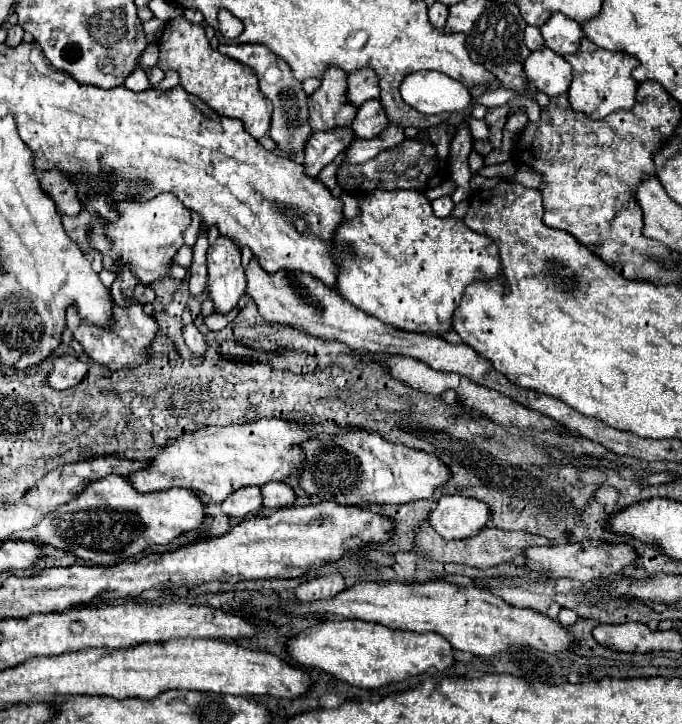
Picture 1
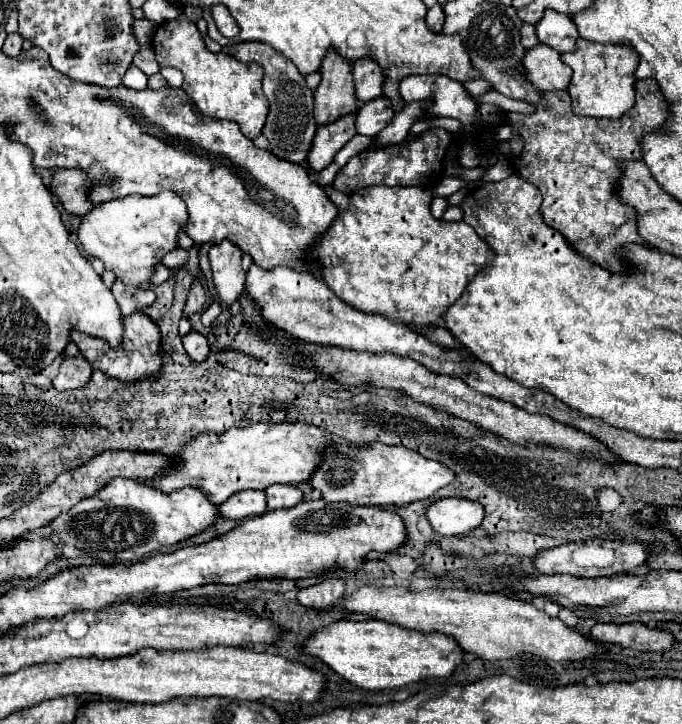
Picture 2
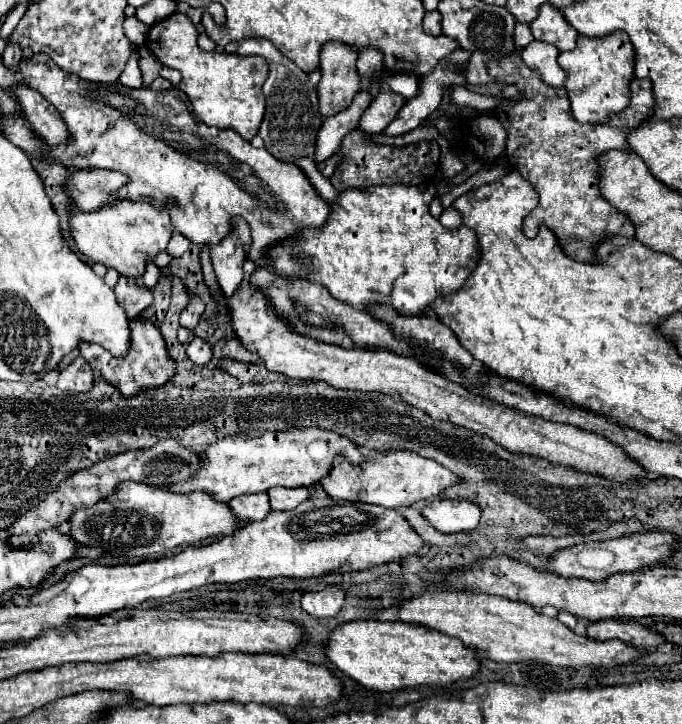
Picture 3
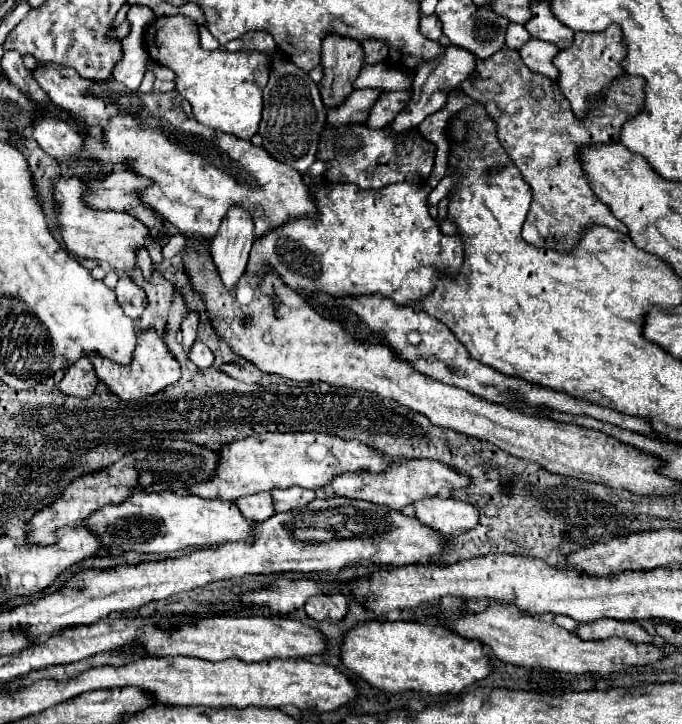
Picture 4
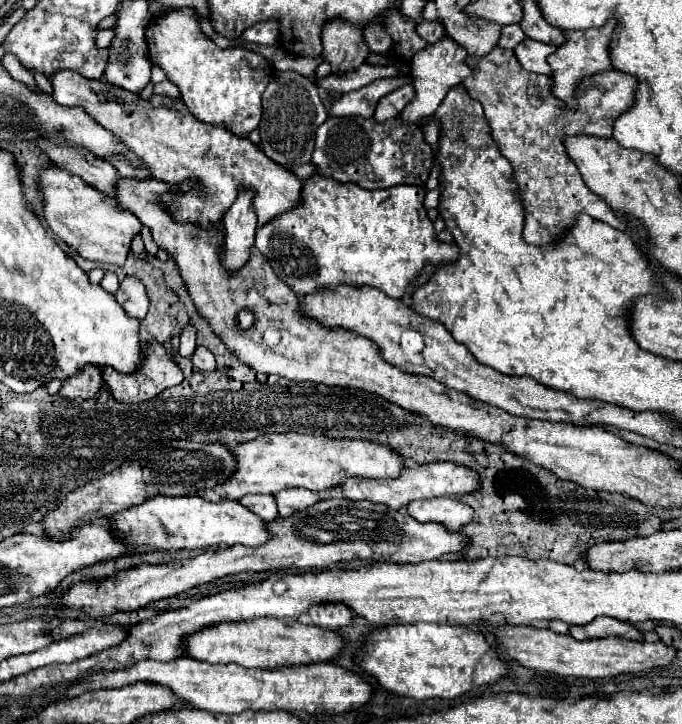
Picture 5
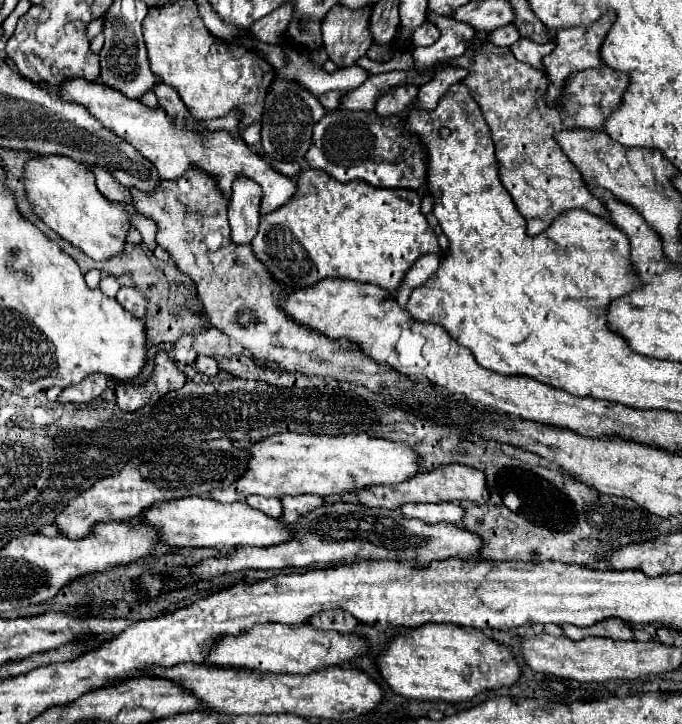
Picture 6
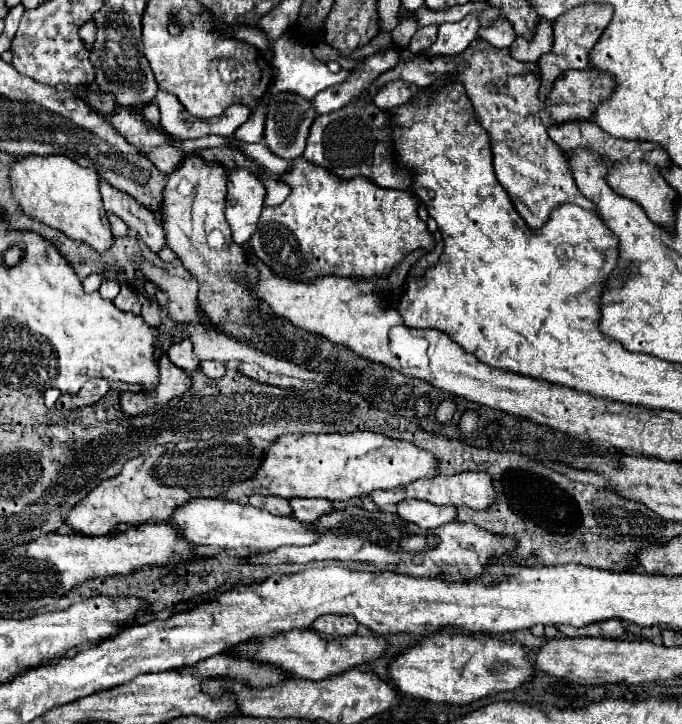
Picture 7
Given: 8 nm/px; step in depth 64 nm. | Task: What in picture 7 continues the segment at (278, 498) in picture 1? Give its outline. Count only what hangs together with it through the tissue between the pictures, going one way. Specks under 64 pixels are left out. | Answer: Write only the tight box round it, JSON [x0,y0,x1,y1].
[290,498,336,522]

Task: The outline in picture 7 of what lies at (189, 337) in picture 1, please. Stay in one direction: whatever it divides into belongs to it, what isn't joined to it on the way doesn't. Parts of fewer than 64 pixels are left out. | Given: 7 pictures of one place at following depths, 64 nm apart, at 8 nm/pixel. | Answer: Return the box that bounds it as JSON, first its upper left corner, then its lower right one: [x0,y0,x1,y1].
[202,362,226,378]

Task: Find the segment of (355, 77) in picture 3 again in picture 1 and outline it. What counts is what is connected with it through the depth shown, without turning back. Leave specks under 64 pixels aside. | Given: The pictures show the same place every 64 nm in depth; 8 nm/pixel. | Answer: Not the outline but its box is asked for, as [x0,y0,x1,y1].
[310,68,356,132]

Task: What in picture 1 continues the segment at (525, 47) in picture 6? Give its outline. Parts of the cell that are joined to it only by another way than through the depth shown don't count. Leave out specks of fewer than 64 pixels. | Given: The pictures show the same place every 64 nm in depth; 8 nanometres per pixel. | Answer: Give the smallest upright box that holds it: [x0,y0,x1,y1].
[524,48,572,96]

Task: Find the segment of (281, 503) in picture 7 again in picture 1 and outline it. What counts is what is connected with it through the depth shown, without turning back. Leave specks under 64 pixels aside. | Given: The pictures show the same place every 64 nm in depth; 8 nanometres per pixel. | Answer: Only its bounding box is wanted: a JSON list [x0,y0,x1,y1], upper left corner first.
[222,486,262,518]

